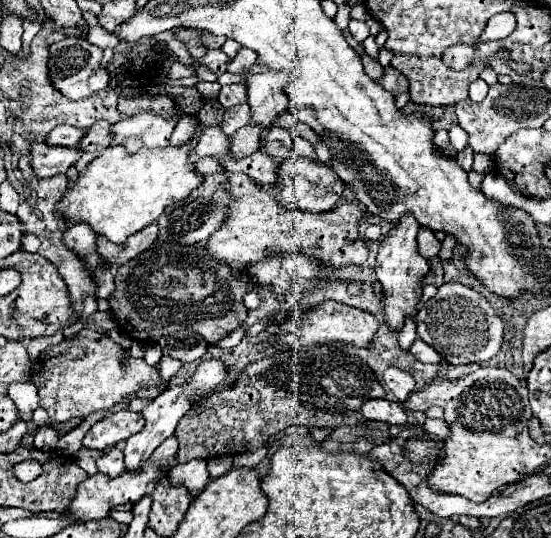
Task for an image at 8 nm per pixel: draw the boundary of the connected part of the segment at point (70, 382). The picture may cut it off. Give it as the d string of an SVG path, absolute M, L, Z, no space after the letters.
M82 328L74 338L62 340L58 346L52 346L44 350L32 370L32 382L38 388L40 394L40 408L44 408L54 422L64 422L68 418L86 418L94 412L108 412L116 404L124 404L128 396L146 390L146 388L166 388L168 384L160 378L160 368L158 366L148 366L144 358L134 358L130 356L128 350L124 350L120 344L112 342L106 334L100 334L90 328Z

